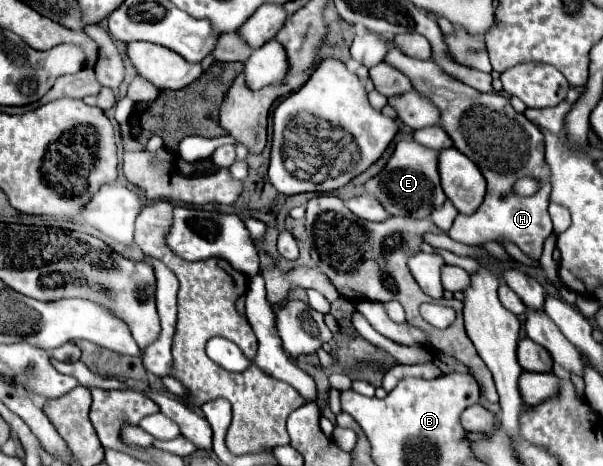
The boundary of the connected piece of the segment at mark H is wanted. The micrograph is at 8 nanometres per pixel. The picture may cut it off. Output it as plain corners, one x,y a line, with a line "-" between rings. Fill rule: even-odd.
388,47
390,51
384,57
384,63
396,67
402,71
410,83
412,89
416,89
424,99
434,103
440,111
440,127
448,133
454,147
470,157
478,169
482,171
488,189
484,195
482,205
476,209
474,215
468,217
456,217
452,229
448,235
464,245
482,245
486,241
500,241
508,239
516,243
530,259
540,259
544,241
552,235
552,221
548,215
548,191
550,191
550,175
548,165
544,163
544,137
542,133
530,125
530,121
516,111
508,101
508,97
502,97
498,93
480,93
448,73
444,73
432,59
420,61
420,59
408,59
402,55
396,47
-
468,111
468,141
462,133
462,117
-
500,121
502,121
502,143
500,141
-
522,177
532,177
540,181
540,189
530,195
522,197
514,193
514,183

